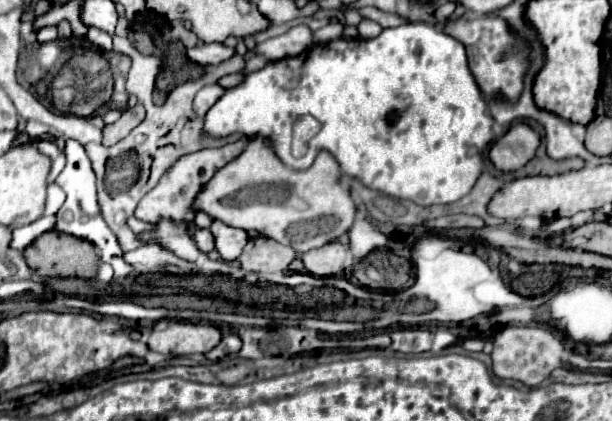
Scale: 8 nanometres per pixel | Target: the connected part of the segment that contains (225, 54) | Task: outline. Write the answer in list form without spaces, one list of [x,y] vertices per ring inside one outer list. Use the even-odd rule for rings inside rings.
[[[198,43],[196,47],[186,49],[186,55],[198,63],[198,65],[216,65],[224,59],[228,59],[234,53],[232,47],[226,47],[222,43]]]

